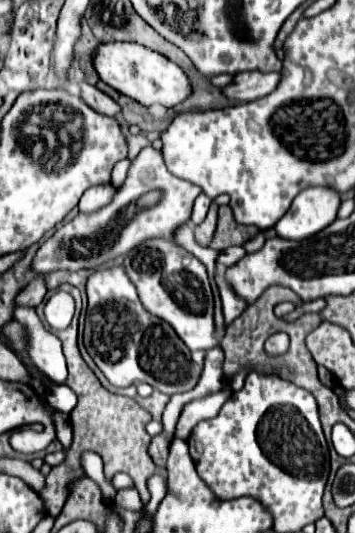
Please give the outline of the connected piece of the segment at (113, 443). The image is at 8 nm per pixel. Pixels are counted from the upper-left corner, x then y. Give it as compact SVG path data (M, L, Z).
M56 332L56 336L62 340L62 348L64 348L64 356L68 362L68 378L66 378L66 386L70 386L76 396L78 396L78 404L72 410L72 444L66 452L66 458L62 464L54 466L46 478L44 488L38 492L40 498L46 504L46 510L50 516L58 516L60 508L64 506L64 500L68 498L68 488L72 486L72 480L80 480L86 478L86 472L82 468L82 454L84 452L96 452L102 456L104 460L104 476L108 482L112 482L114 474L118 472L126 472L132 480L136 490L140 492L142 502L146 504L150 500L150 492L148 492L148 478L154 474L162 474L162 470L152 462L150 454L148 454L148 446L150 446L150 434L146 432L146 424L152 420L150 412L146 408L142 408L136 400L120 396L120 394L112 394L108 392L100 380L96 378L96 374L88 368L88 364L82 360L76 338L78 334L72 332Z

